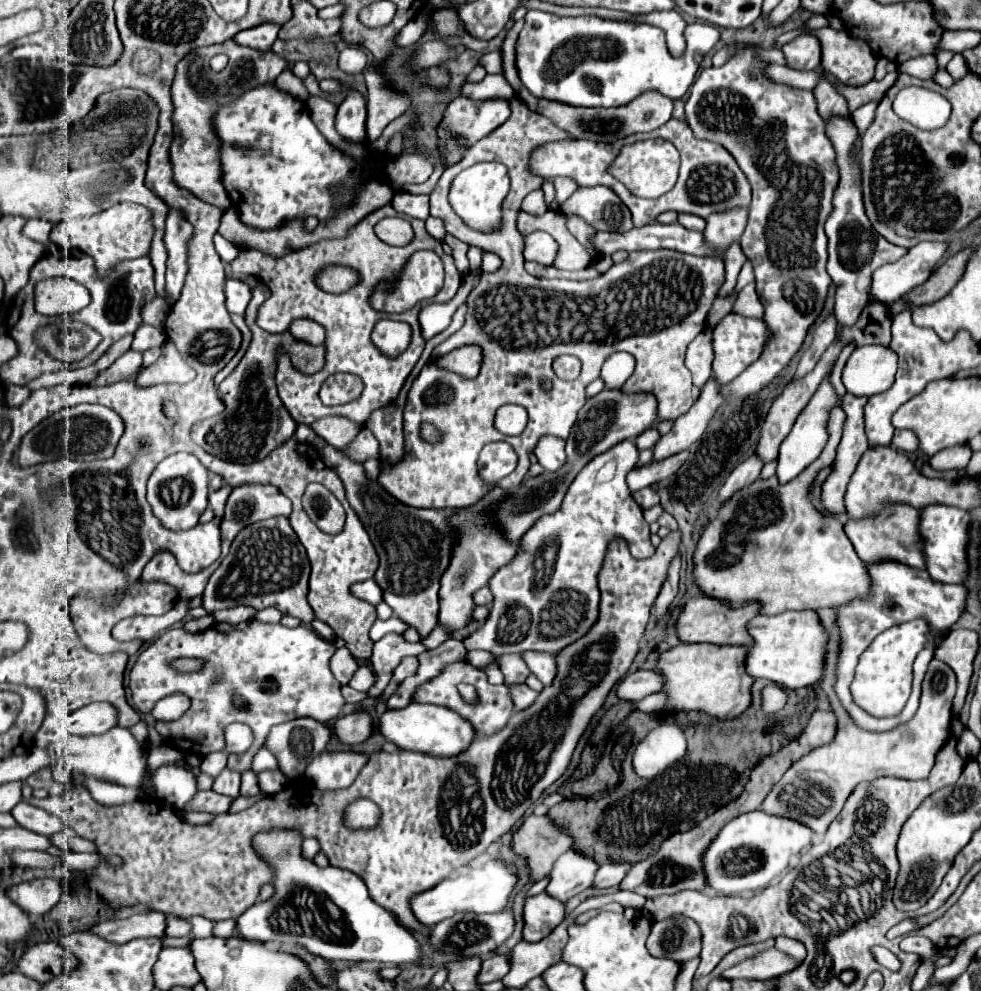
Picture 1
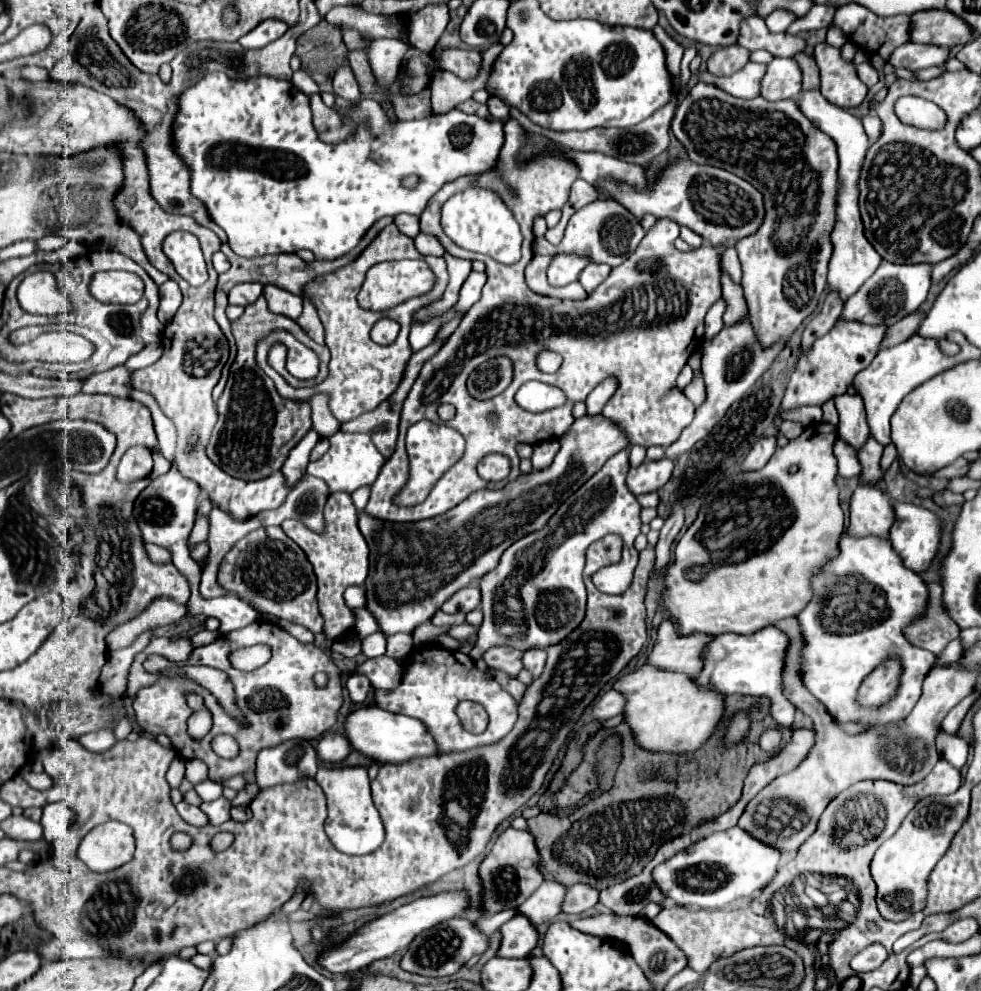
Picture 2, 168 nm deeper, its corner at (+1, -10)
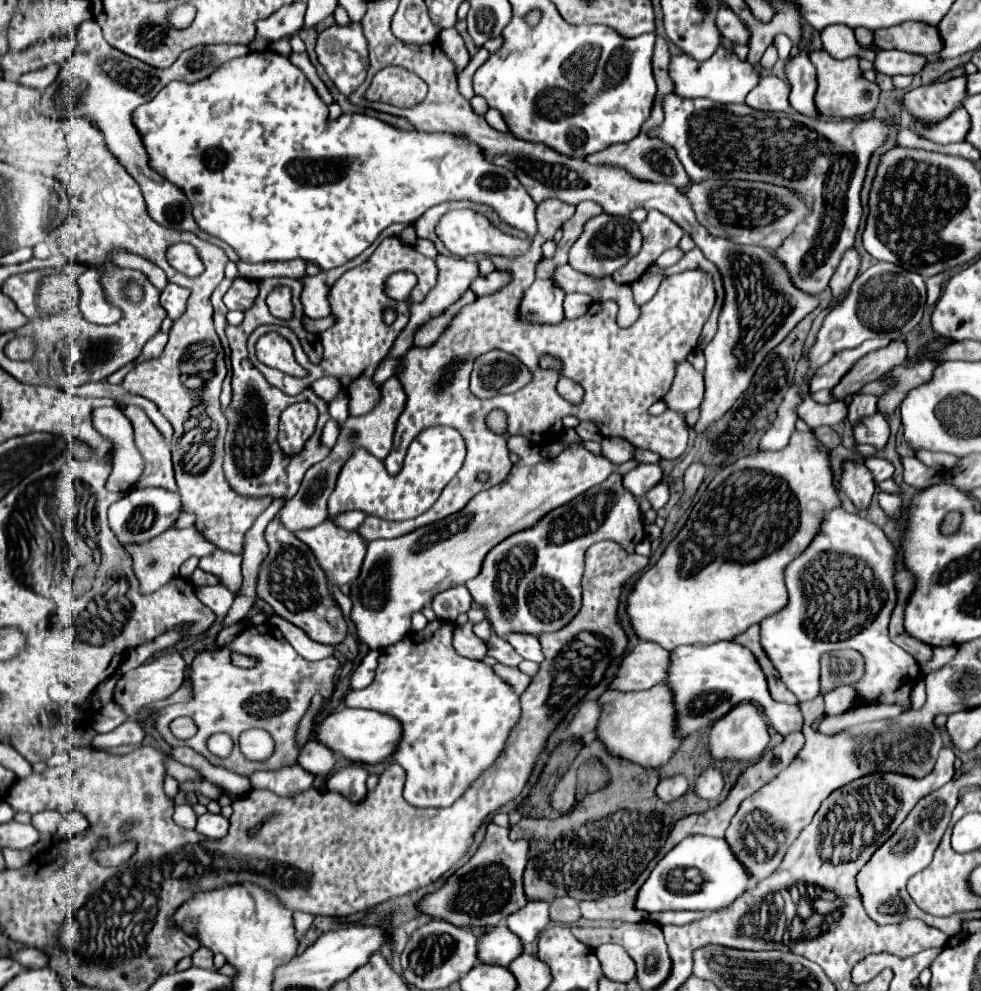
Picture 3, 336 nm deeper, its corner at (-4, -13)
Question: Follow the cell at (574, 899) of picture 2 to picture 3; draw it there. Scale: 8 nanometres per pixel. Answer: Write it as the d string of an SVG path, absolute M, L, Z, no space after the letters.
M561 897L561 899L555 899L551 905L549 905L549 917L553 923L563 923L563 925L571 925L571 923L577 923L579 921L579 903L571 897Z

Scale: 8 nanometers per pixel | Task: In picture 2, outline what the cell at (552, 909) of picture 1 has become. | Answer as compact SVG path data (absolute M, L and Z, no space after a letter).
M520 914L508 920L500 930L502 930L502 944L498 950L500 958L528 958L540 938L536 926L530 926L530 920L522 918Z

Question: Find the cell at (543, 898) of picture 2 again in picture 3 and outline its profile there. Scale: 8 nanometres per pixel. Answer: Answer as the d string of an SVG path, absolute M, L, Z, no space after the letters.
M529 901L523 909L507 917L507 927L519 937L523 945L531 943L549 923L549 905L543 901Z

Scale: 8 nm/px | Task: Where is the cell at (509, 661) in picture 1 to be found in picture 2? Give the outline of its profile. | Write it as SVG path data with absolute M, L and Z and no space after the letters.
M498 646L498 648L490 648L484 654L484 662L492 668L492 670L502 670L506 672L510 678L516 678L520 674L522 666L522 652L520 650L512 650L506 646Z

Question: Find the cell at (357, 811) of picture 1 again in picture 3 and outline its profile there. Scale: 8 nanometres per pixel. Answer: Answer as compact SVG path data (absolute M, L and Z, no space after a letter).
M349 765L349 767L337 771L335 775L329 777L327 789L345 795L345 797L349 797L351 801L361 801L361 799L367 795L367 787L365 787L367 775L369 775L369 773L367 773L363 767Z

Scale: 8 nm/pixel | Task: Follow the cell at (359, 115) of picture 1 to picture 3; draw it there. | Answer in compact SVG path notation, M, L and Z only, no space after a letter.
M333 23L331 27L319 33L315 51L319 63L325 67L325 73L343 95L351 95L363 83L365 73L369 69L369 59L367 59L367 39L363 35L361 23L349 23L349 25Z

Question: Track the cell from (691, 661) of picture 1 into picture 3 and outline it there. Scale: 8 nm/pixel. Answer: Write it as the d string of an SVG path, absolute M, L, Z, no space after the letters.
M653 685L647 691L605 691L599 699L601 717L597 725L597 741L605 745L613 757L635 761L641 767L661 767L679 749L681 739L675 735L675 707L667 685Z

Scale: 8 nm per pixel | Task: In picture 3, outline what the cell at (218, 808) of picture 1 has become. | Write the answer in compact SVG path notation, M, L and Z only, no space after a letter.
M177 805L177 807L175 807L173 821L175 821L179 827L183 827L183 829L195 829L195 825L197 825L197 815L195 815L195 811L191 809L191 805Z

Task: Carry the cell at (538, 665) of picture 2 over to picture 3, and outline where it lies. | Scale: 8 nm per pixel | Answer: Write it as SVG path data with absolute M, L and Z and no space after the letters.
M507 633L505 639L513 645L513 649L523 659L529 659L529 661L535 661L535 663L543 661L543 651L541 651L541 645L539 645L535 635L529 635L529 633Z

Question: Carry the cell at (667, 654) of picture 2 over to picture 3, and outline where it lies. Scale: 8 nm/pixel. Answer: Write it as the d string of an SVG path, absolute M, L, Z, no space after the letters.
M637 643L631 647L619 667L615 677L609 681L607 689L615 691L641 691L659 685L667 677L669 651L653 643Z

